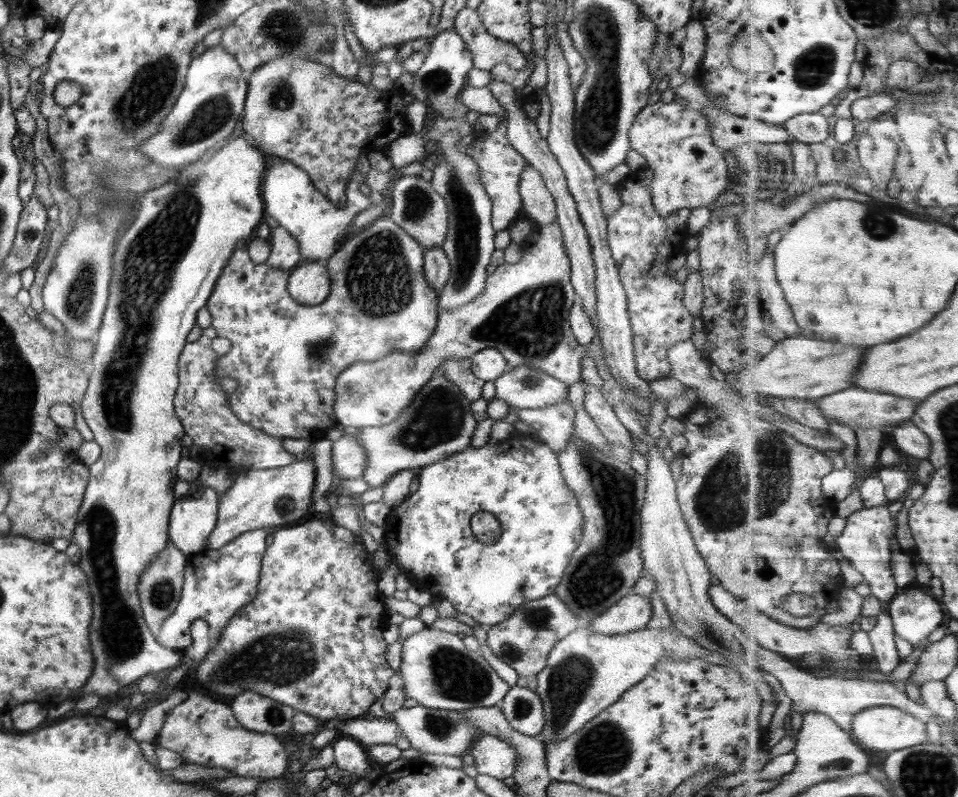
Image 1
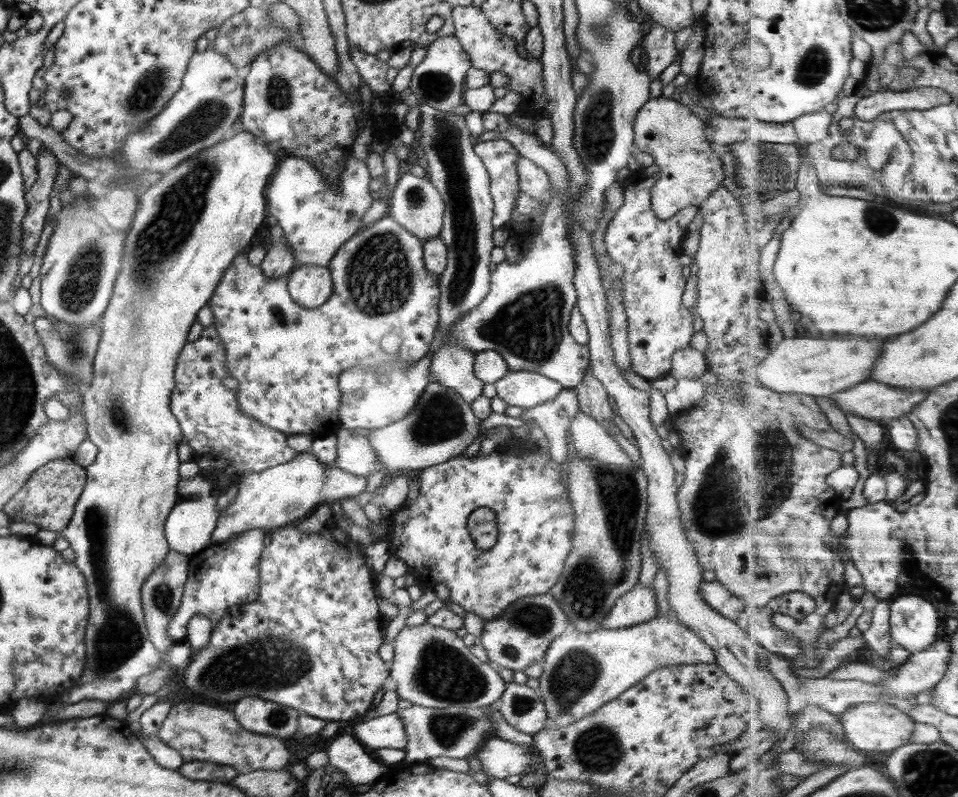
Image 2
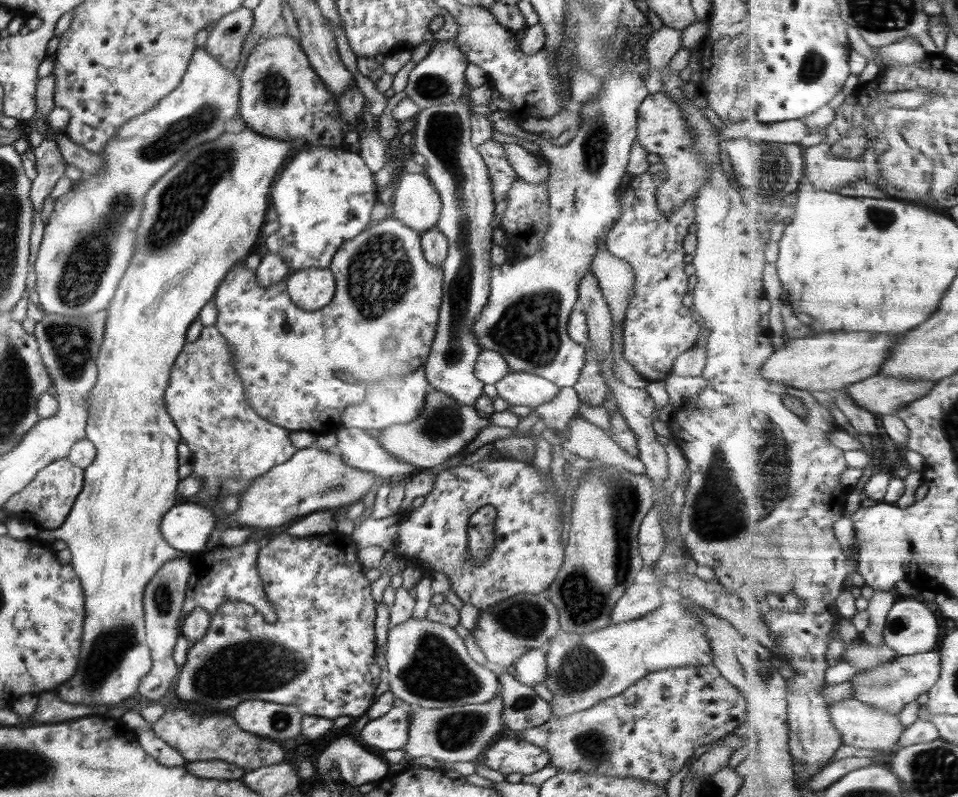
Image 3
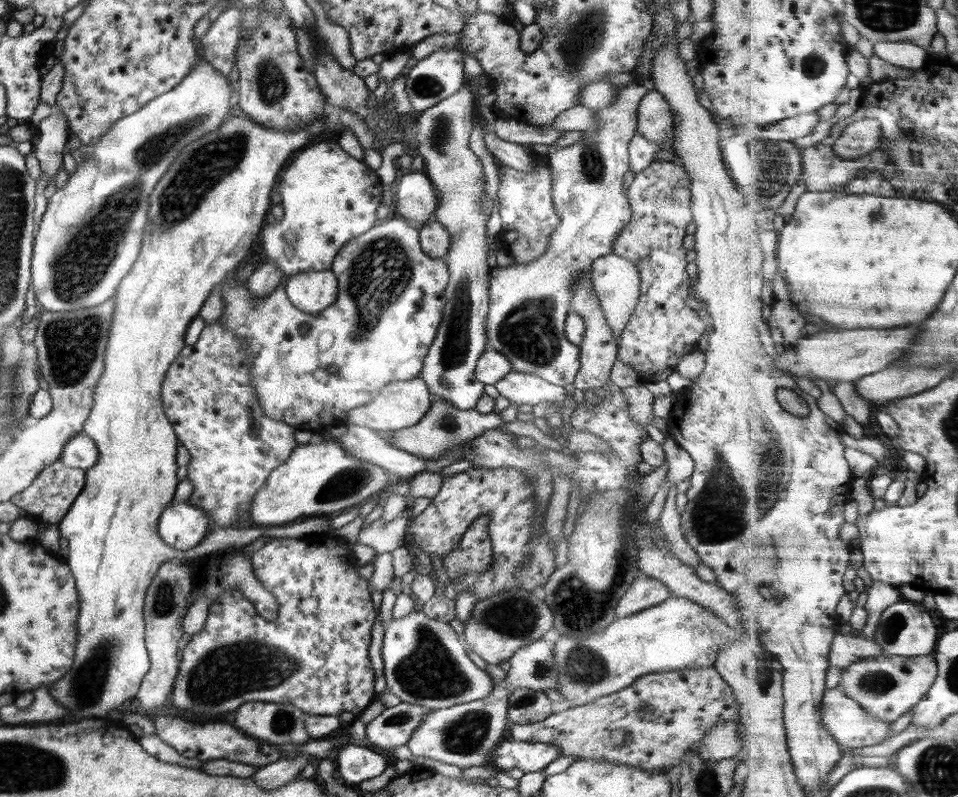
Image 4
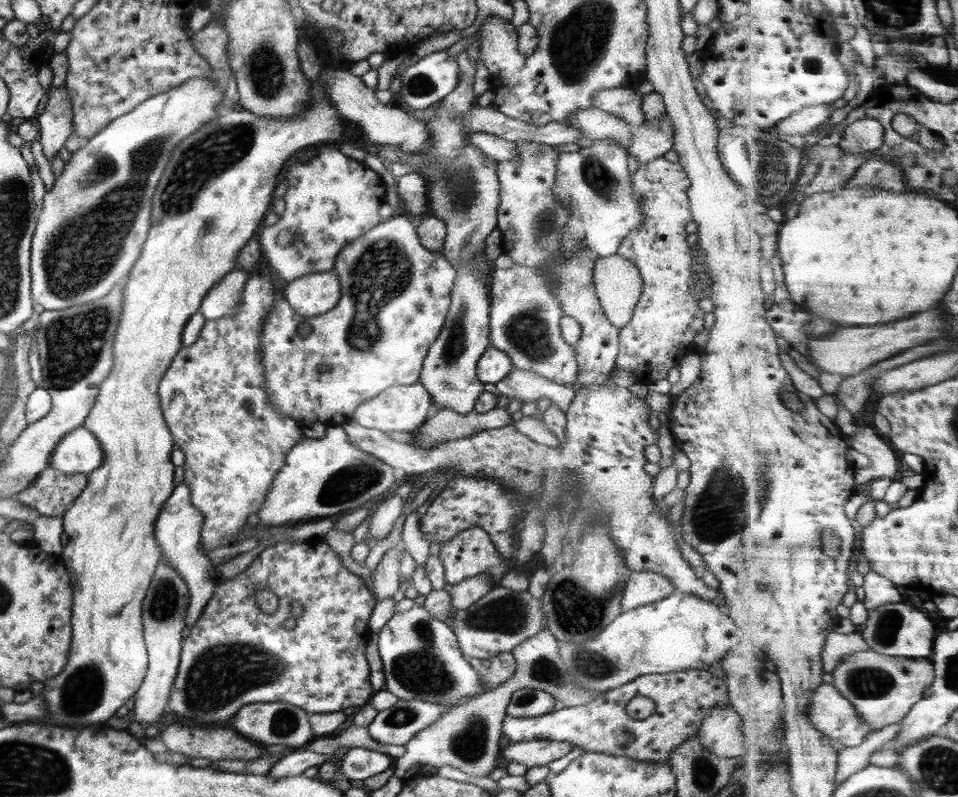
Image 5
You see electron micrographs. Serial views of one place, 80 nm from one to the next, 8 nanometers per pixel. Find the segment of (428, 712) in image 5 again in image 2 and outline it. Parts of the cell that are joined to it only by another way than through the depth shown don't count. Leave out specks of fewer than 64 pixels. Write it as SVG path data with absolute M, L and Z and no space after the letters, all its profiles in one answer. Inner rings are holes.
M397 712L384 716L370 715L369 720L361 720L354 726L352 735L365 747L373 749L404 749L407 742L404 723Z

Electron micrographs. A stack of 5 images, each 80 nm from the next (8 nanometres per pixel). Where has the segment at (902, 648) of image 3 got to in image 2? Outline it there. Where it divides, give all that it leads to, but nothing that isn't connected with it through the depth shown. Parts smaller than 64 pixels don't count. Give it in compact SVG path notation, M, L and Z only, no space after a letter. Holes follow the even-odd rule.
M917 590L913 594L895 597L891 608L891 623L895 644L905 646L912 654L923 653L938 641L940 610Z

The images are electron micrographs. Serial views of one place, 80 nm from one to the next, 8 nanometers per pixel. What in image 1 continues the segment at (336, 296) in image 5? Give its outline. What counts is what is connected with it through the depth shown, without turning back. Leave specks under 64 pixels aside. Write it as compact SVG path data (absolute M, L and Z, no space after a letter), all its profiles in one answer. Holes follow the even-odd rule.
M304 261L290 271L287 289L297 303L314 306L327 299L331 282L325 264Z

